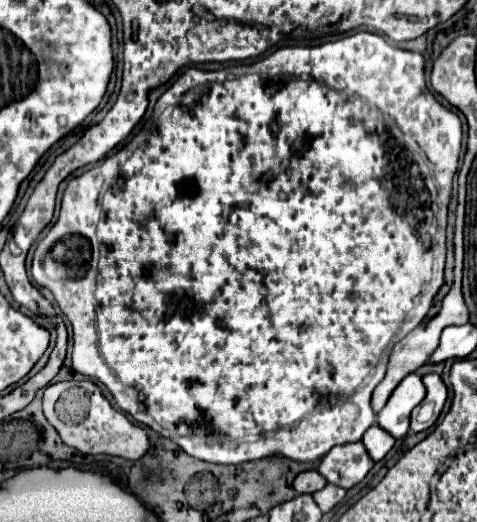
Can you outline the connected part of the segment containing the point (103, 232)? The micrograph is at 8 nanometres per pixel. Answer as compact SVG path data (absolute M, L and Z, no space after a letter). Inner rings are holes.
M360 31L313 48L279 48L263 60L231 66L219 72L187 68L159 98L151 132L145 132L141 140L135 138L135 146L129 144L131 150L135 148L131 158L127 158L129 148L123 148L109 156L111 160L104 160L103 164L87 170L67 184L59 220L37 244L31 274L39 286L53 292L61 312L73 326L72 370L101 380L122 412L173 440L193 458L215 464L241 464L279 456L303 464L319 464L333 446L359 442L365 430L375 422L371 394L385 377L385 366L393 344L417 328L433 306L433 298L443 284L447 202L451 196L451 180L459 162L461 122L455 112L441 106L427 90L423 56L403 56L413 60L391 60L391 52L417 54L391 46L379 34ZM299 76L315 78L321 84L315 84L315 80L299 80ZM386 114L393 116L401 132L391 132L385 124Z

